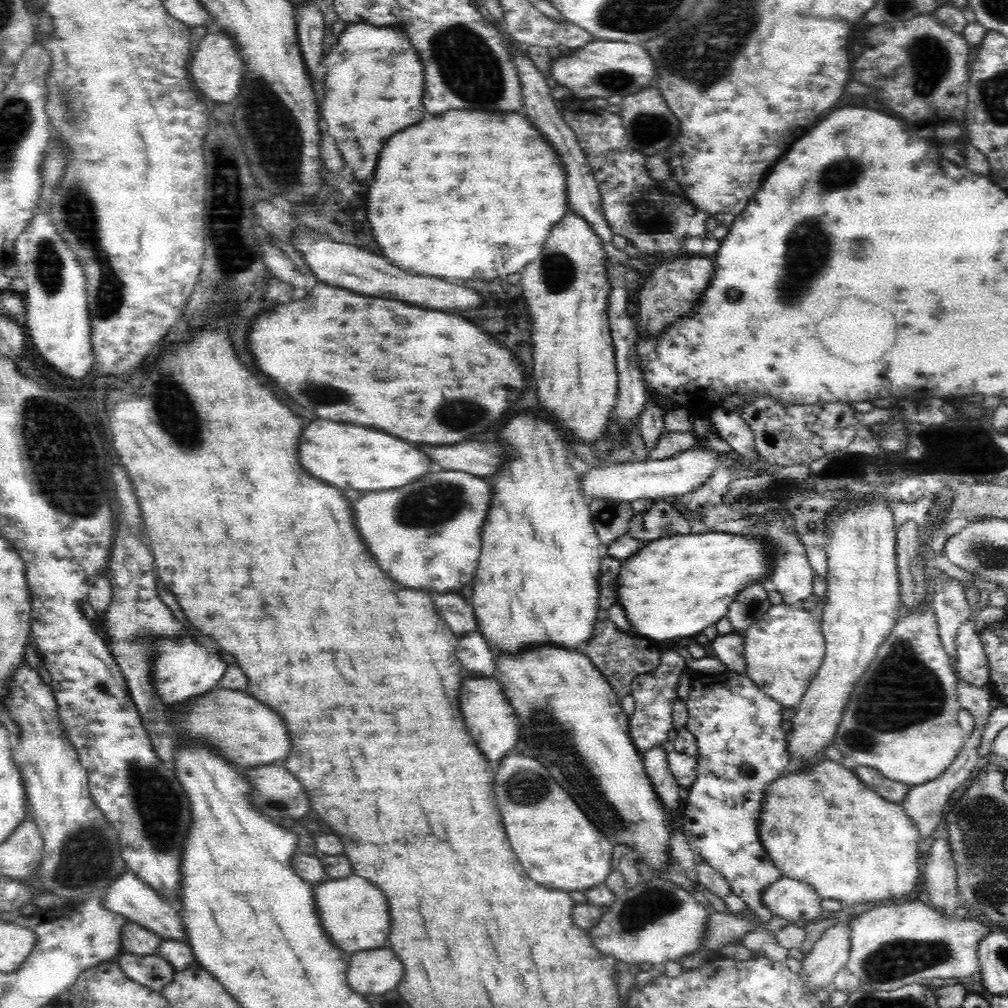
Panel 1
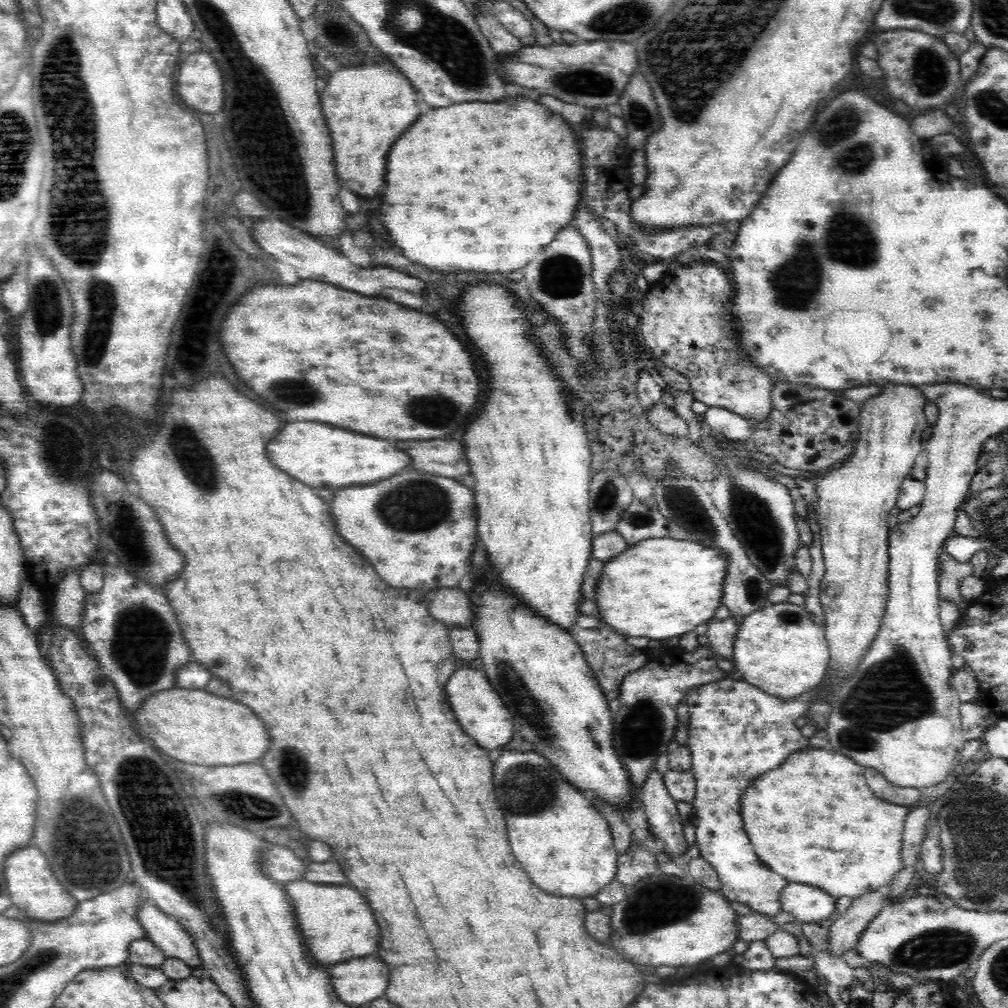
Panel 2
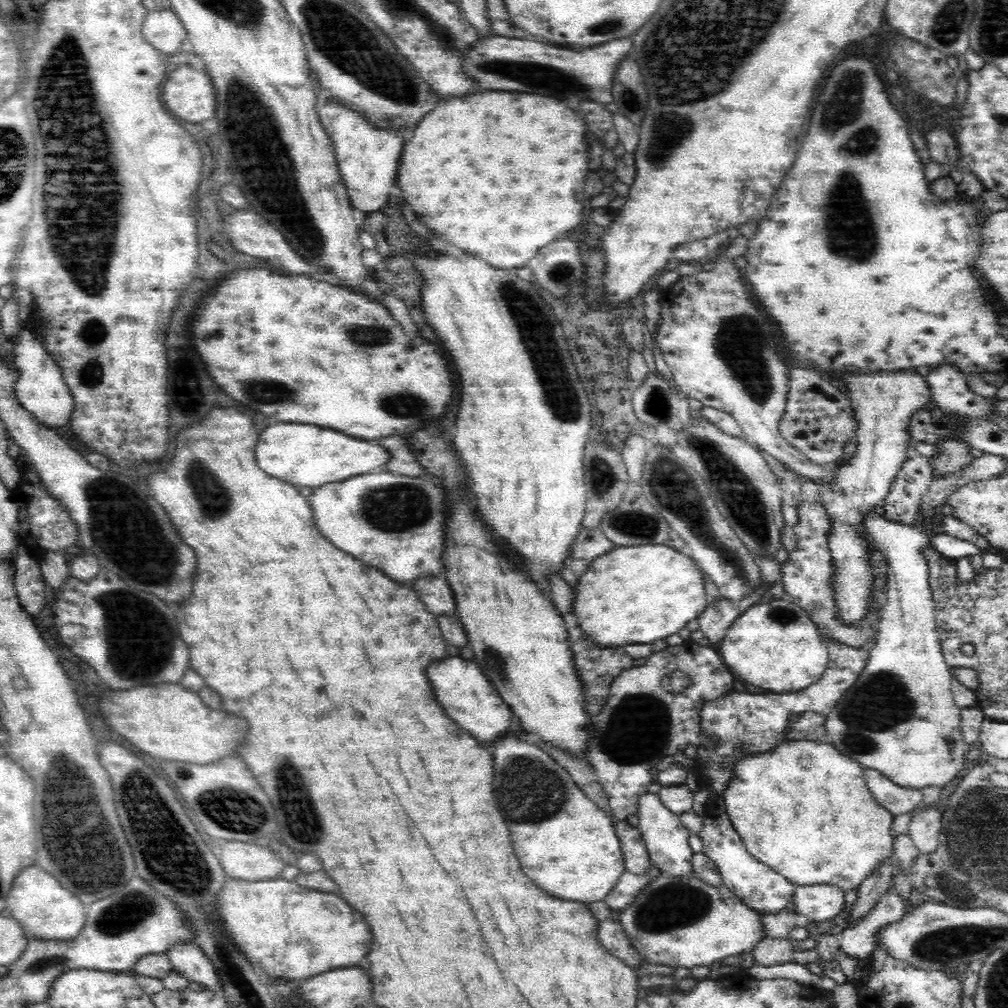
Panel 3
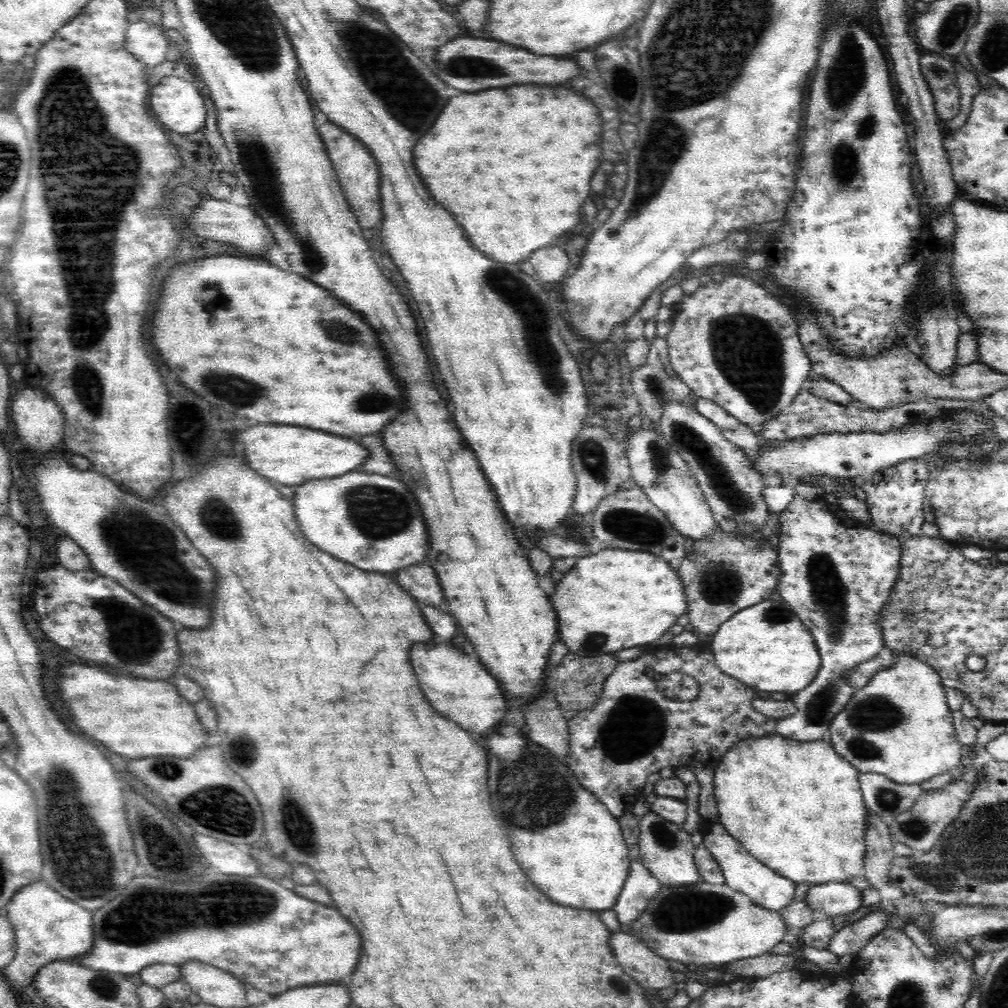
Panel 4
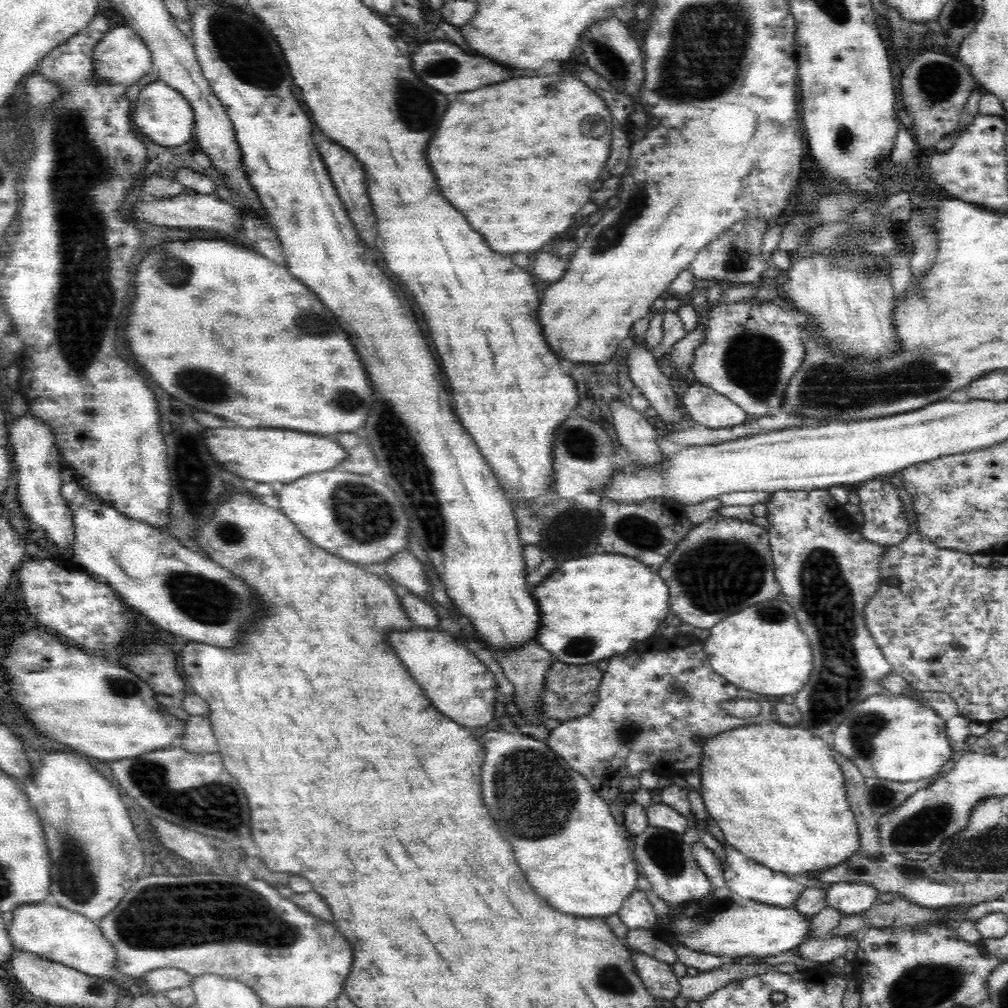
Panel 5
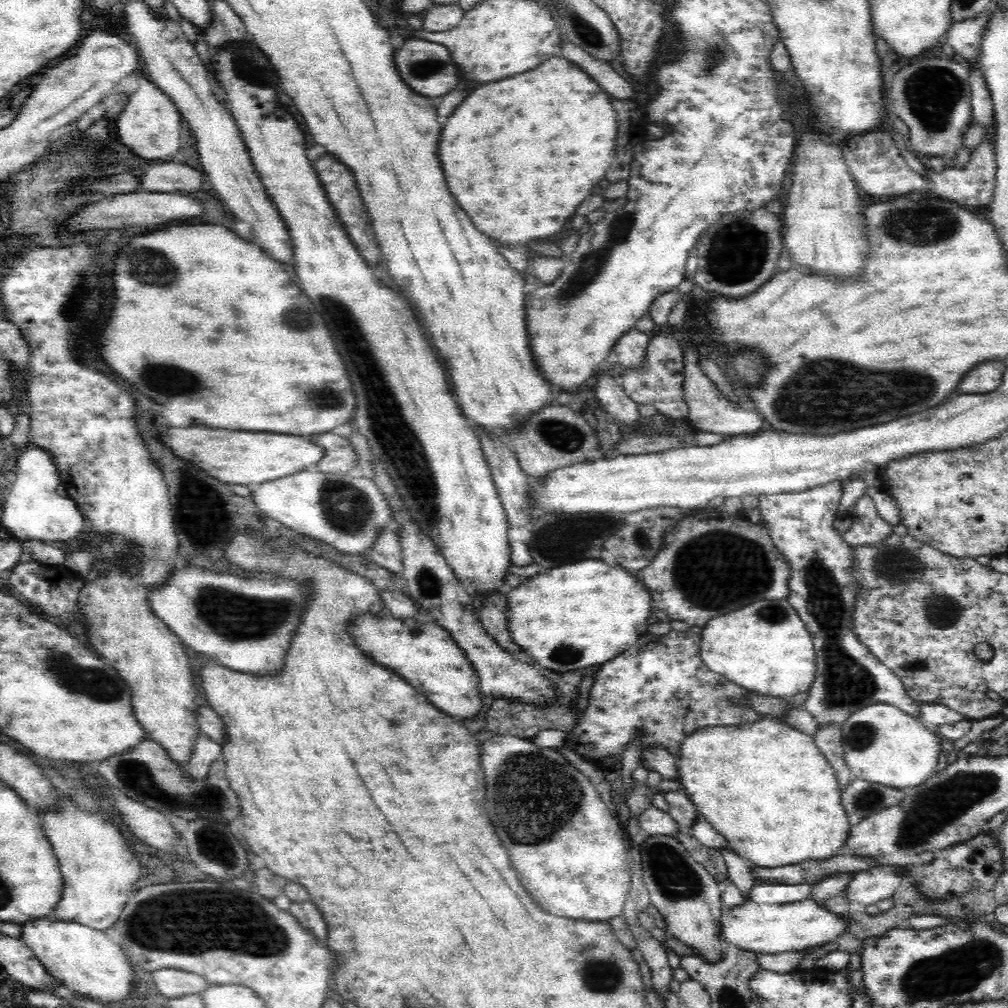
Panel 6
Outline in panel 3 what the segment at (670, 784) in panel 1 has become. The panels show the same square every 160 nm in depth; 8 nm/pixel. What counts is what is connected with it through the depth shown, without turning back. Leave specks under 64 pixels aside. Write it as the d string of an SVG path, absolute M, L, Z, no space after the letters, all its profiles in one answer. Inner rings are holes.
M652 789L639 797L639 825L641 837L644 839L650 862L654 866L658 866L660 871L668 872L668 875L682 876L682 874L690 874L692 870L692 859L695 853L688 845L688 837L691 832L681 823L677 814L668 810L664 803L660 801L658 790Z

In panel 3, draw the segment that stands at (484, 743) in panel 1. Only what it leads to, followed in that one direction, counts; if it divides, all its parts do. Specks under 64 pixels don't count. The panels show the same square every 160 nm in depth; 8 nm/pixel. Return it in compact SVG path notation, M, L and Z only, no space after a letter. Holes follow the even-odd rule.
M453 652L448 660L432 664L426 672L440 706L444 706L446 714L462 728L466 728L472 736L490 742L498 740L498 736L507 732L513 713L477 664L466 662Z

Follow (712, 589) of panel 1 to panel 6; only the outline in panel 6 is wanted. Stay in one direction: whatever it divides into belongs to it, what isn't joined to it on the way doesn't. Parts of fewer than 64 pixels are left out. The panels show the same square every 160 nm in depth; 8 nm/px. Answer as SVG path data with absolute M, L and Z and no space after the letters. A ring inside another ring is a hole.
M584 560L552 570L546 568L536 576L526 579L520 586L507 589L506 605L504 614L506 622L509 622L509 633L513 641L538 668L556 673L600 666L635 646L636 641L648 632L648 618L653 607L652 594L648 594L628 570L608 566L602 560Z

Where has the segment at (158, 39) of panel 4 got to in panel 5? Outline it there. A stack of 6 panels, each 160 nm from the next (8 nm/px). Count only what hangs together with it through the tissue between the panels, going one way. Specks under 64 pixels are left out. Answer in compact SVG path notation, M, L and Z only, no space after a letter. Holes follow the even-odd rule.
M116 25L96 44L96 50L92 54L92 68L97 80L106 81L108 85L129 86L151 71L152 53L148 52L148 47L136 36L132 27Z

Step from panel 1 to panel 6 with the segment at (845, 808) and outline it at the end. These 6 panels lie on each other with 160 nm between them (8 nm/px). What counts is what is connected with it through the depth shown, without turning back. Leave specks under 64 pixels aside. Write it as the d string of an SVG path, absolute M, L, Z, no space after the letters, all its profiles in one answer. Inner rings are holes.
M761 718L756 722L740 722L734 726L708 726L700 728L684 738L680 746L681 754L677 756L677 776L680 777L680 783L692 803L696 805L698 812L708 820L722 836L726 837L729 848L736 854L743 856L749 862L757 866L766 868L776 868L778 866L788 866L802 862L804 860L824 860L838 856L842 853L845 839L848 838L850 831L850 821L848 813L842 805L842 790L839 788L839 782L835 770L828 763L824 754L819 750L814 742L814 735L800 732L800 730L787 725L784 722L768 720Z

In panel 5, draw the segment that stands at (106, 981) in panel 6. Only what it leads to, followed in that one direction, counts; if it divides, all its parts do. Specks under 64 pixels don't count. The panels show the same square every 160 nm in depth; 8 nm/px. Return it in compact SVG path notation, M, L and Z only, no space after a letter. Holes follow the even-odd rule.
M45 902L40 904L20 905L19 908L13 910L12 920L7 926L8 937L12 941L15 950L24 950L37 954L38 956L57 962L68 967L72 967L86 973L88 976L114 976L114 962L116 962L116 949L112 943L103 935L97 921L90 921L84 915L62 908L62 906L52 905Z

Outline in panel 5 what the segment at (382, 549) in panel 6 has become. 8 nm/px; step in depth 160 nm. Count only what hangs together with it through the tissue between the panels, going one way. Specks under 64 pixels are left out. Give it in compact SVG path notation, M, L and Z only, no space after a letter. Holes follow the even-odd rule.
M396 552L386 560L385 569L388 580L401 592L417 597L428 594L428 577L424 574L424 567L410 552Z

